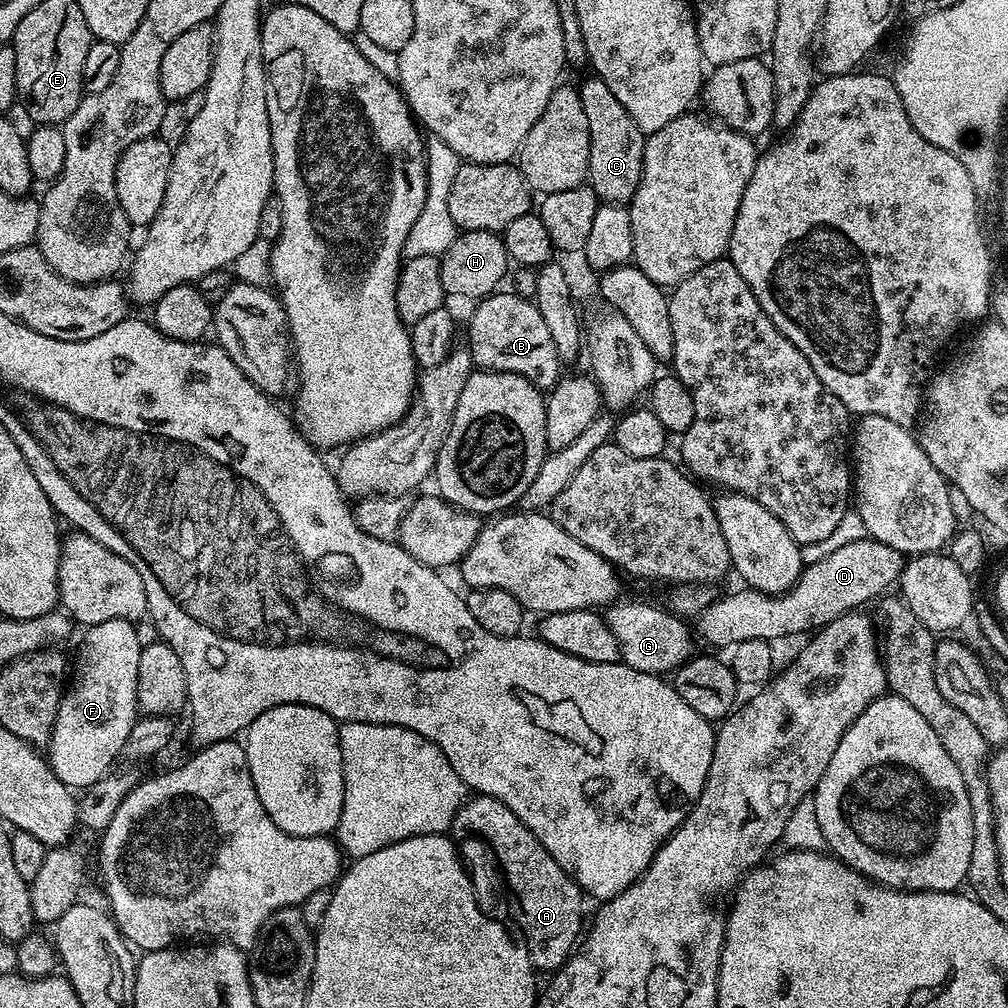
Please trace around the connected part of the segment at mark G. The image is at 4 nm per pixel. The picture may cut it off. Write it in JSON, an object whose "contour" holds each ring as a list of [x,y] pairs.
{"contour":[[[627,598],[607,605],[606,619],[610,630],[614,630],[614,638],[618,638],[621,661],[629,664],[634,670],[672,674],[694,655],[693,629],[689,625],[688,629],[684,625],[687,623],[677,613],[667,607],[664,608],[659,608],[656,604],[643,604],[640,600],[627,600]]]}

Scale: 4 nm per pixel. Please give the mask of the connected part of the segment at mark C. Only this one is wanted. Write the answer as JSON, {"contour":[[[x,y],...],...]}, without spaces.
{"contour":[[[595,74],[589,80],[578,84],[582,98],[582,110],[586,113],[586,122],[590,125],[590,158],[588,159],[587,183],[594,190],[597,201],[605,204],[631,204],[638,184],[642,182],[642,162],[644,161],[644,141],[646,134],[626,114],[626,106],[614,98],[610,86]]]}

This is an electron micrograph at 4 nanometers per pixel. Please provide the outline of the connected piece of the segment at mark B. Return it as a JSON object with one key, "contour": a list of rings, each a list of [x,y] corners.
{"contour":[[[497,290],[475,305],[468,320],[466,347],[477,369],[509,372],[526,378],[536,388],[550,390],[562,378],[562,361],[550,338],[546,321],[531,299],[515,291]]]}

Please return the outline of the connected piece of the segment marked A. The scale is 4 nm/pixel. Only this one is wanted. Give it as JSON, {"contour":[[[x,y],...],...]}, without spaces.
{"contour":[[[476,794],[465,800],[454,818],[450,832],[453,837],[477,836],[492,851],[504,875],[508,908],[520,927],[519,935],[528,948],[533,969],[541,973],[555,973],[573,955],[586,924],[585,897],[578,885],[568,877],[566,870],[562,870],[562,866],[558,866],[558,862],[554,862],[554,858],[550,858],[550,850],[546,850],[546,846],[534,838],[518,814],[514,814],[510,806],[498,802],[498,798]]]}

